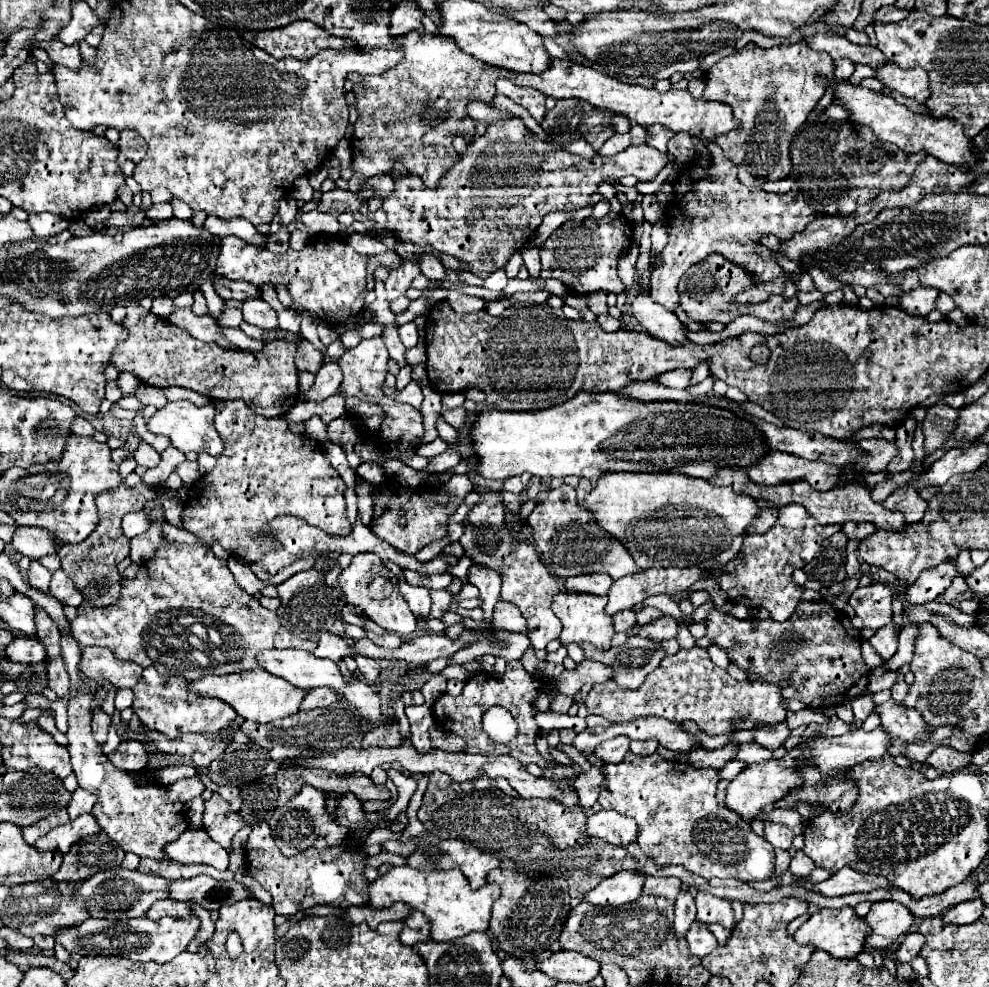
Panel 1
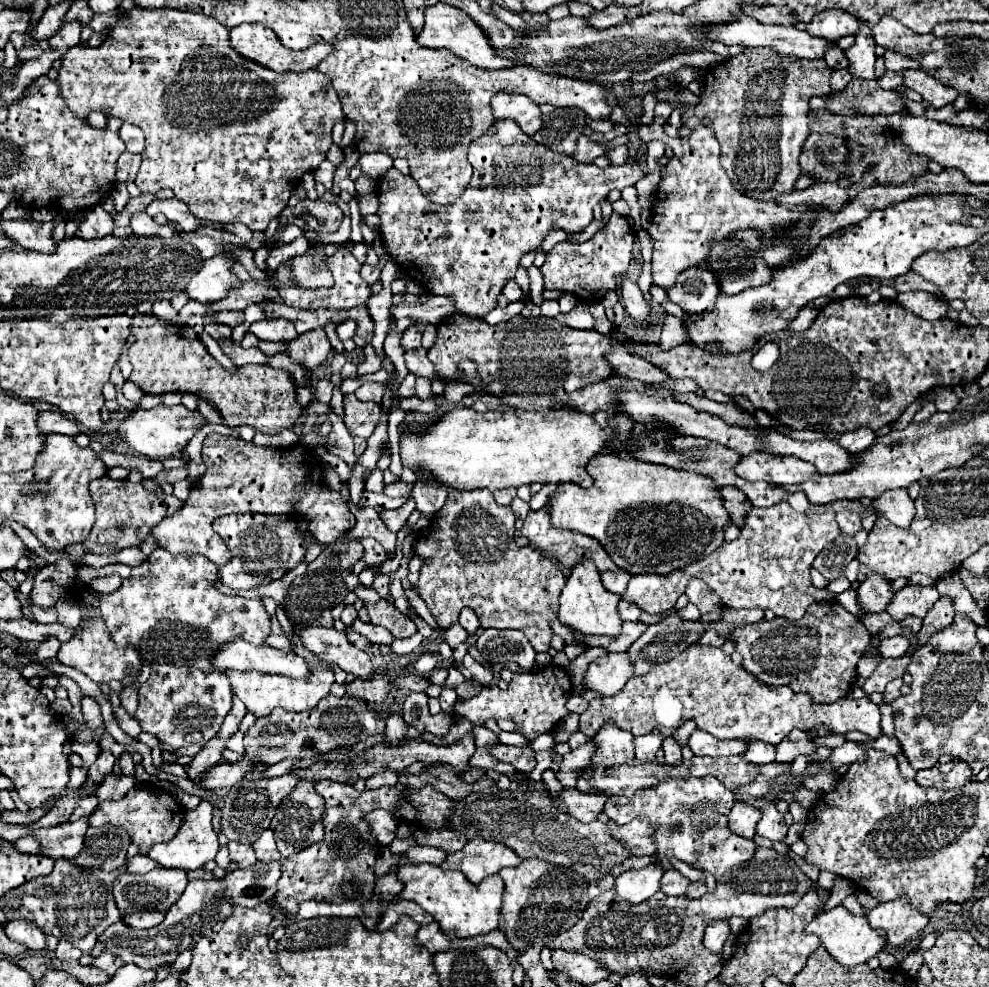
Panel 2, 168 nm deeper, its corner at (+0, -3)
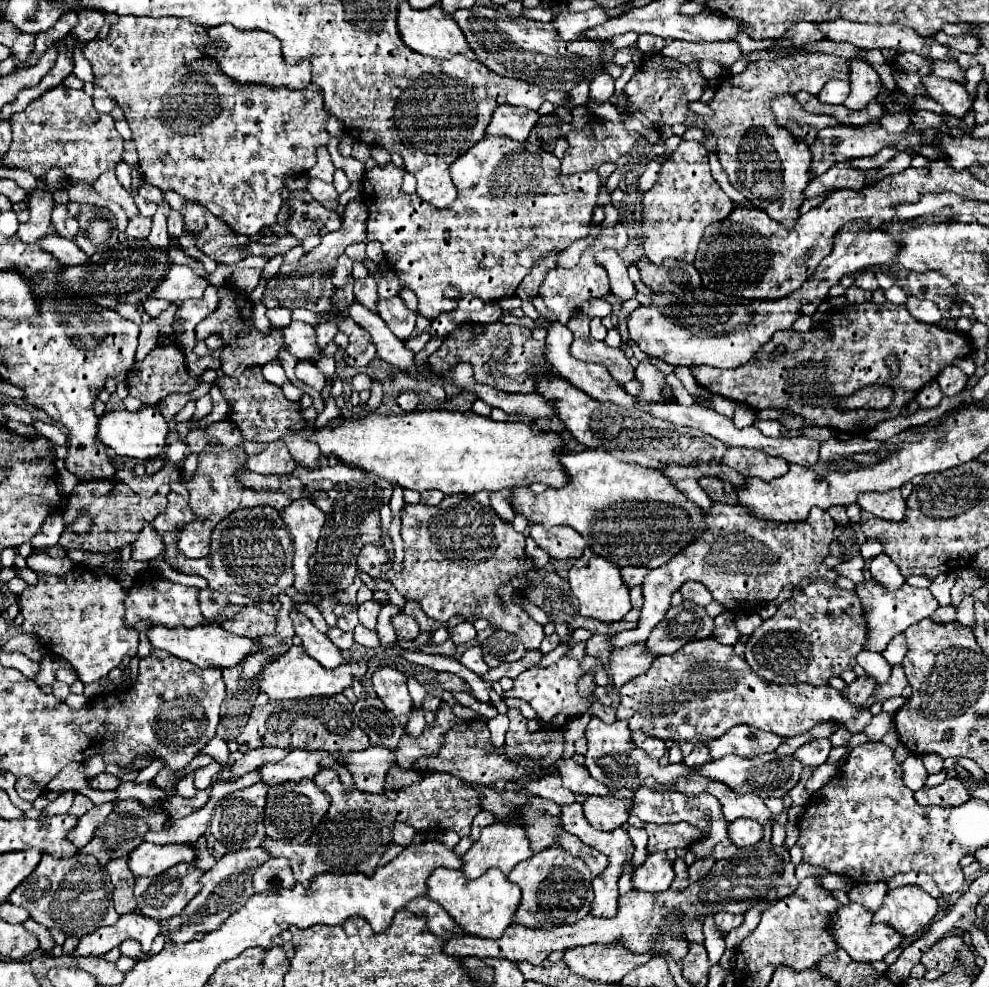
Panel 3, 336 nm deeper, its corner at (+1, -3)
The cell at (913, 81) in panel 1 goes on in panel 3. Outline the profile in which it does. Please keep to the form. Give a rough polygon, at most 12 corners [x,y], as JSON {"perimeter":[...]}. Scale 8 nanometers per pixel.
{"perimeter":[[923,77],[927,93],[949,115],[965,117],[973,105],[961,83]]}

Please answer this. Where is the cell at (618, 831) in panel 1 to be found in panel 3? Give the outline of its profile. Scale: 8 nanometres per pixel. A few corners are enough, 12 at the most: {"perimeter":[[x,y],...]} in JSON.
{"perimeter":[[631,815],[649,833],[649,853],[689,849],[703,831],[689,823],[653,825]]}

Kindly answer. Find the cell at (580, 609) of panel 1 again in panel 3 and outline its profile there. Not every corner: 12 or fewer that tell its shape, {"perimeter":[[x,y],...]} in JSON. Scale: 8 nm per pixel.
{"perimeter":[[591,549],[571,567],[579,613],[619,621],[631,609],[619,565]]}

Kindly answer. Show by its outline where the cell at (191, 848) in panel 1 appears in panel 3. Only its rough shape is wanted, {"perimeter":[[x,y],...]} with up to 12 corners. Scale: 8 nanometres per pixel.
{"perimeter":[[141,843],[129,855],[135,877],[155,877],[197,859],[195,845]]}

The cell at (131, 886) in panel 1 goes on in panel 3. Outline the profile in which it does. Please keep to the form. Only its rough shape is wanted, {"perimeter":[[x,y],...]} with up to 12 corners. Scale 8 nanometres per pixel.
{"perimeter":[[195,865],[135,879],[137,907],[151,919],[179,915],[201,889]]}

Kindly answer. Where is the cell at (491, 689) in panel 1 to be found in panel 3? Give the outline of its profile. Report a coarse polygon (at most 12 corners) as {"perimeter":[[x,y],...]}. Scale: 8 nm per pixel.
{"perimeter":[[585,643],[557,663],[533,667],[505,695],[527,701],[545,729],[583,715],[577,693]]}

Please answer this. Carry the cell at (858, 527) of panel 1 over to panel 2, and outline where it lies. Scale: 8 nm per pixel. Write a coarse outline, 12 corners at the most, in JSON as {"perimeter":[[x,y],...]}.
{"perimeter":[[840,511],[836,521],[844,535],[856,535],[862,521],[854,511]]}

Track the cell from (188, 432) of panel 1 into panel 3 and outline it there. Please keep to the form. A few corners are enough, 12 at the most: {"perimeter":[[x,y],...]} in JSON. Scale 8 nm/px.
{"perimeter":[[159,407],[105,411],[97,439],[121,457],[165,451]]}

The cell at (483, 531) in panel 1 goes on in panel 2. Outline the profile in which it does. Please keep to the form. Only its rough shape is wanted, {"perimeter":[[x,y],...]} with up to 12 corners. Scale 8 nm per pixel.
{"perimeter":[[488,489],[450,491],[414,551],[440,629],[552,645],[566,573]]}

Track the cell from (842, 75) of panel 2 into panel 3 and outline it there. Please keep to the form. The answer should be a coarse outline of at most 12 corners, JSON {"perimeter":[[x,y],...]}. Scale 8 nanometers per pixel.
{"perimeter":[[833,79],[819,93],[821,103],[843,103],[849,81]]}

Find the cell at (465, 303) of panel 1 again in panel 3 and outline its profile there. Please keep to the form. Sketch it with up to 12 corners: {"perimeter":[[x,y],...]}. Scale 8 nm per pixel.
{"perimeter":[[401,297],[379,299],[377,315],[407,341],[417,315]]}

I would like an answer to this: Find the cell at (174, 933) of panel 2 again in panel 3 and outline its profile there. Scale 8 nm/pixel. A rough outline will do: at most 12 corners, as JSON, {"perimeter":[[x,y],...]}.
{"perimeter":[[263,847],[225,853],[203,889],[165,921],[167,939],[187,943],[217,929],[255,895],[251,869]]}

